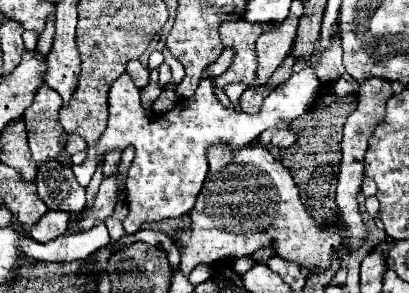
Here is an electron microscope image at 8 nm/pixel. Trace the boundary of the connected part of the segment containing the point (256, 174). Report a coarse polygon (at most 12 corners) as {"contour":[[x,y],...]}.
{"contour":[[390,82],[344,124],[338,222],[306,212],[260,144],[206,150],[180,270],[272,248],[310,272],[368,234],[356,200]]}

